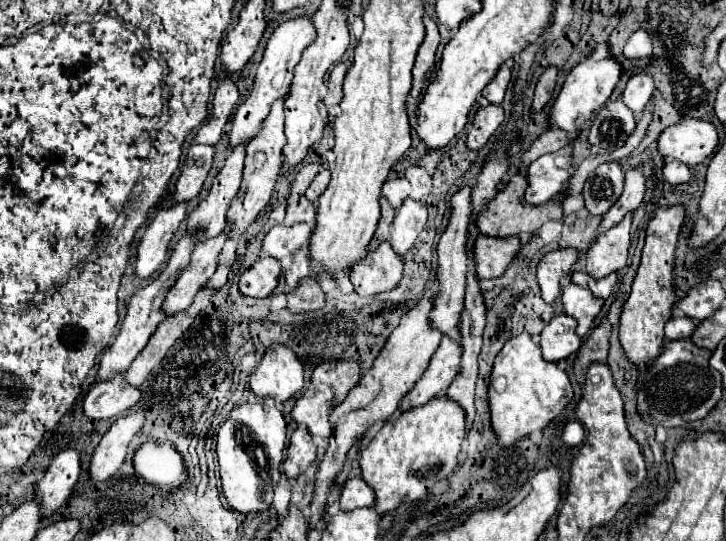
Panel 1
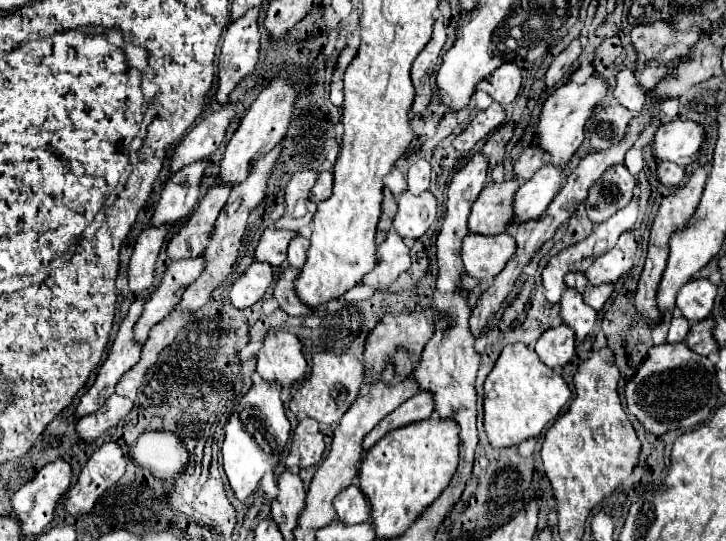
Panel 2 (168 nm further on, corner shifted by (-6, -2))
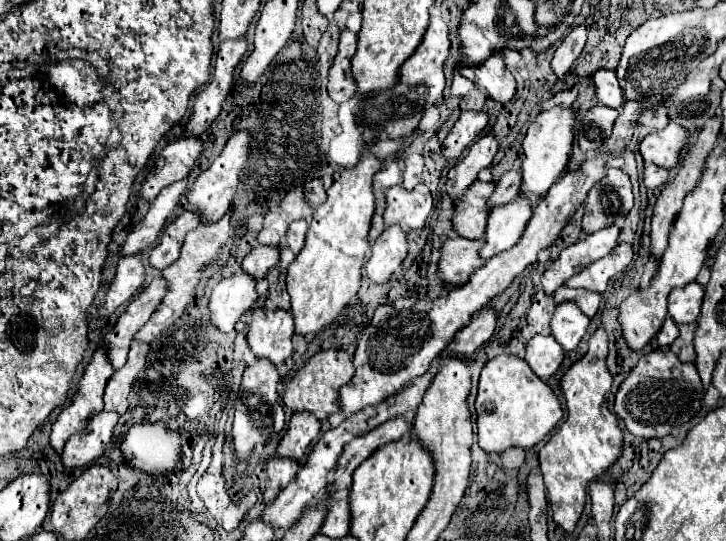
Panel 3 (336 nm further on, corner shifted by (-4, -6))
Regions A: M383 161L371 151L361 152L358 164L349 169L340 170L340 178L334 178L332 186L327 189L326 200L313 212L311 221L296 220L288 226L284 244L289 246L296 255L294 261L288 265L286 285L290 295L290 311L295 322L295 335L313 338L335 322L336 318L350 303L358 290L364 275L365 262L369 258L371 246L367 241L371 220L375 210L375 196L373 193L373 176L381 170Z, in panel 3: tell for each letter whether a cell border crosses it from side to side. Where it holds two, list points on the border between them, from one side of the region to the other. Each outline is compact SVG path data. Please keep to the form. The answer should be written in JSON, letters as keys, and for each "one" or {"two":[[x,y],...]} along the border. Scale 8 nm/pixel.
{"A":{"two":[[309,221],[303,244],[297,255]]}}

